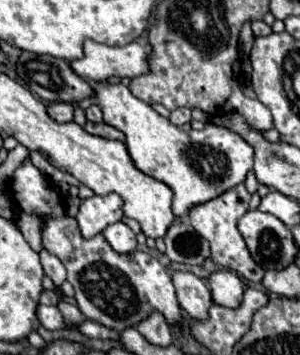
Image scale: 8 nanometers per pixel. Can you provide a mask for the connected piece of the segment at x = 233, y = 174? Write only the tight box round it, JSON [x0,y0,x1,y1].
[94,84,252,218]

